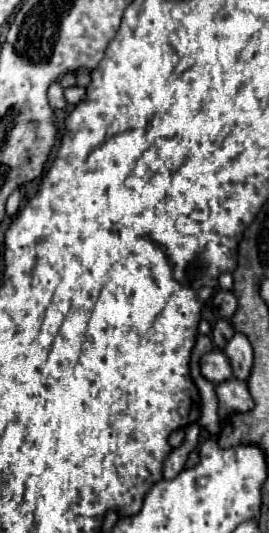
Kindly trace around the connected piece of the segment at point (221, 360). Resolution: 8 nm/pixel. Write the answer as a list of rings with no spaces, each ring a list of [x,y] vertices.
[[[210,351],[202,357],[202,375],[210,383],[222,383],[228,377],[232,377],[232,367],[228,357],[222,351]]]

